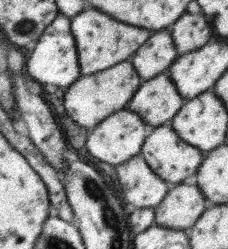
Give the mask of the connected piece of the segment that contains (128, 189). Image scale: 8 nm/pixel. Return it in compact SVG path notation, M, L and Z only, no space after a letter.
M138 154L125 163L114 166L117 171L117 183L123 194L122 202L127 209L155 207L170 188L169 184L151 171Z

